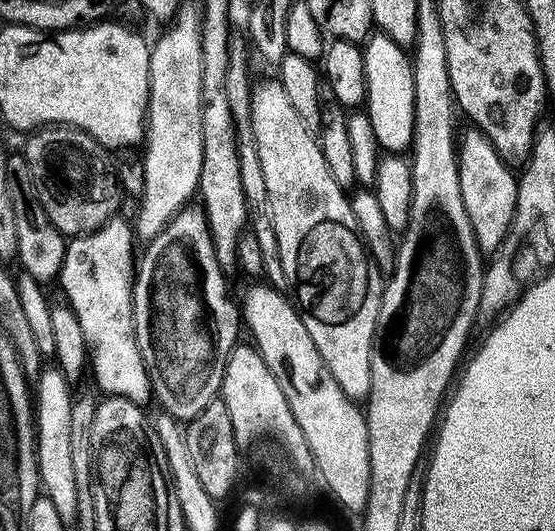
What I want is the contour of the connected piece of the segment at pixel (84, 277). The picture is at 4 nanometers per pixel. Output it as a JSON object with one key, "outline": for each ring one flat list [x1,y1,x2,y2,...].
{"outline":[[113,217,96,231,90,231,87,235,78,235,69,238,64,253,62,278,68,293,70,305,78,317,84,335,92,348,91,366,96,369,96,379,104,390,105,396,127,396,128,375,145,374,144,361,140,357,141,340,138,341,136,321,134,318,134,259,132,254,138,245,134,227,121,217]]}

